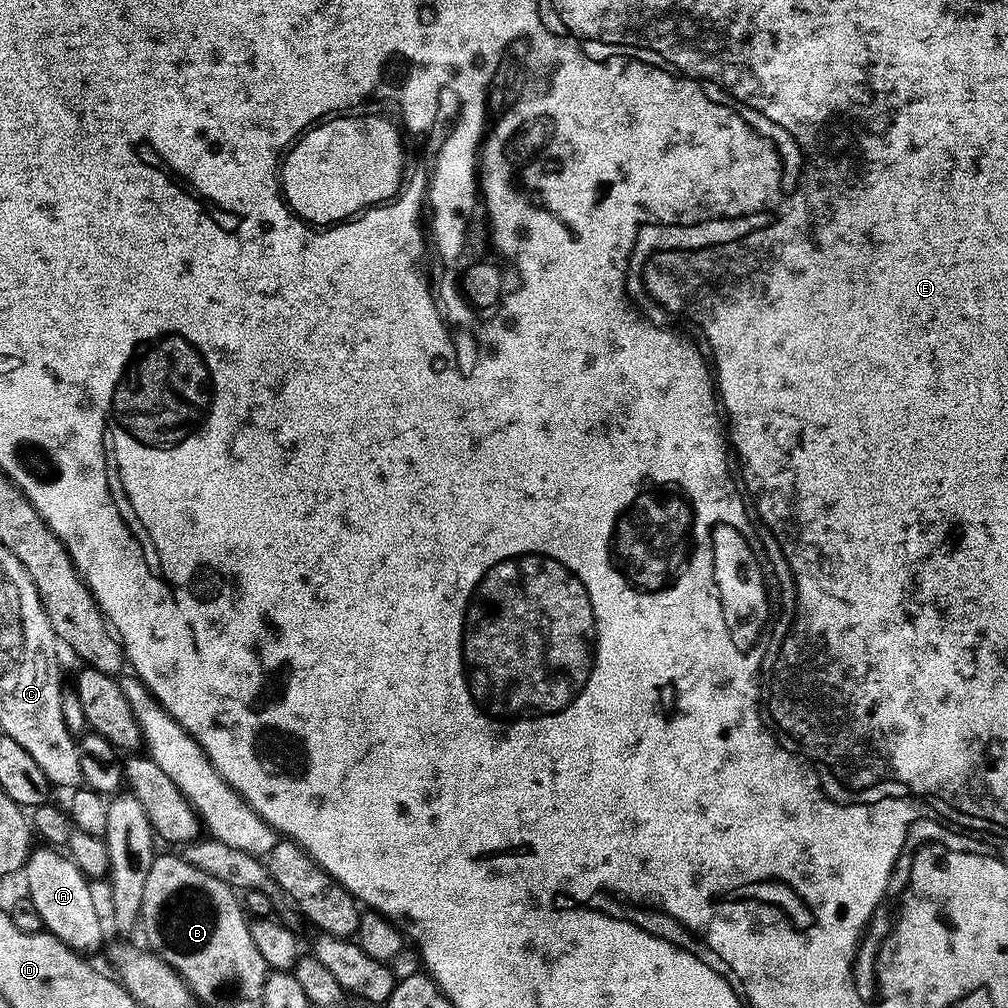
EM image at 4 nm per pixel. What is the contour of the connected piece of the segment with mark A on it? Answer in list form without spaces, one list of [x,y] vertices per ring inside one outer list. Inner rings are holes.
[[[36,846],[29,852],[23,870],[28,883],[27,896],[33,900],[35,909],[41,915],[43,927],[74,952],[89,954],[88,952],[94,951],[104,936],[104,928],[100,925],[100,912],[96,909],[96,900],[92,897],[91,886],[88,885],[91,884],[89,877],[72,861],[72,857],[52,846]]]

